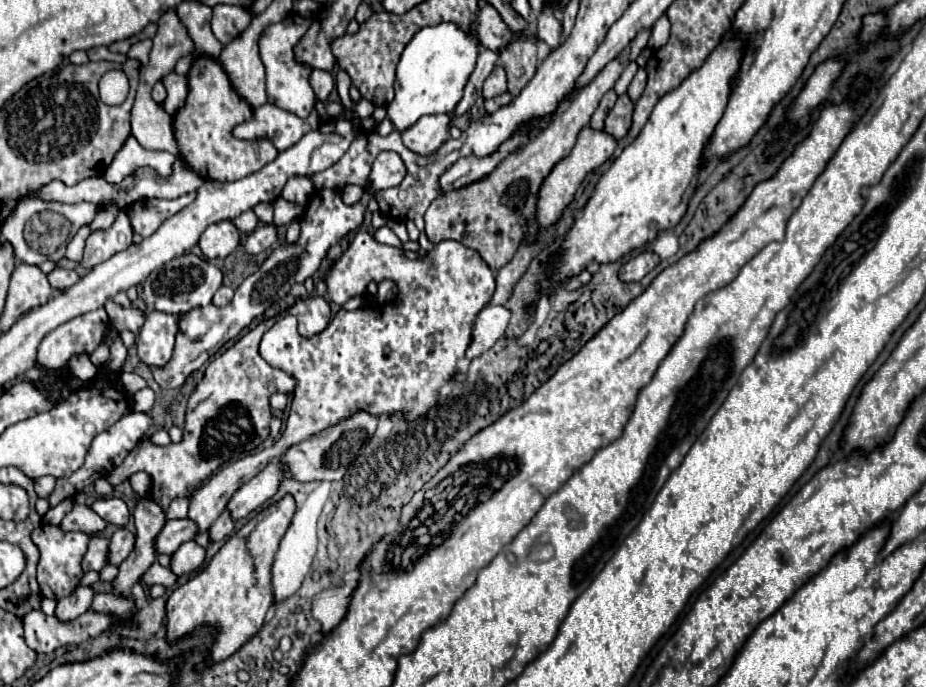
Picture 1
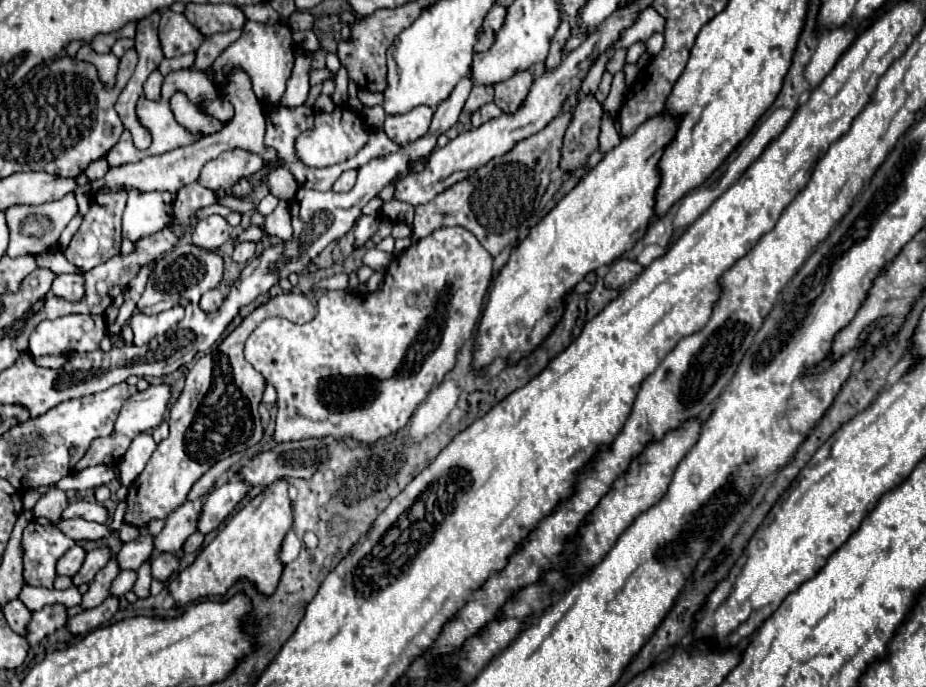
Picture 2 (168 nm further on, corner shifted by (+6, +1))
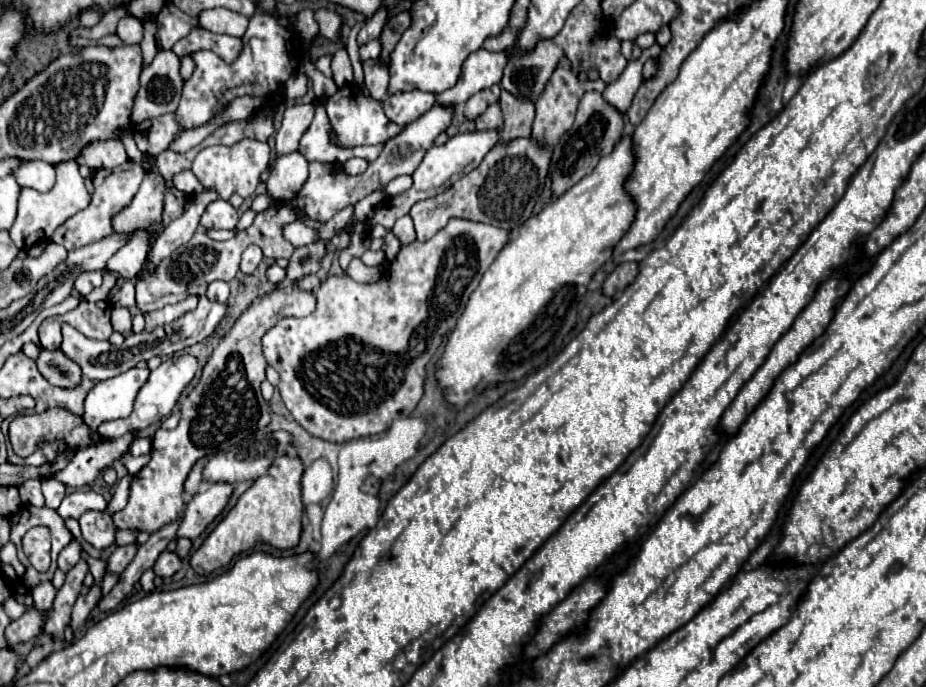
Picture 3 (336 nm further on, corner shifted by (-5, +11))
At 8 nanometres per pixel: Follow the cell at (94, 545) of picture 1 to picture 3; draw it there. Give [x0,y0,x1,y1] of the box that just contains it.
[58,540,82,572]

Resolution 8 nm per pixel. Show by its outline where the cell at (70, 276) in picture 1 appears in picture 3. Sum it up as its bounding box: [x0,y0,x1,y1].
[74,272,102,296]

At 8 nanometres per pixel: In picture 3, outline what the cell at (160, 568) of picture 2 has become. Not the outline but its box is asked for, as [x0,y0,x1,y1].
[154,552,182,578]

